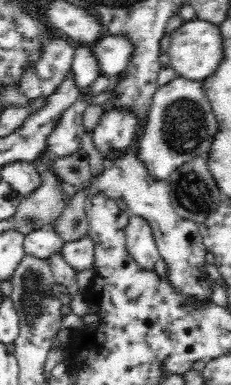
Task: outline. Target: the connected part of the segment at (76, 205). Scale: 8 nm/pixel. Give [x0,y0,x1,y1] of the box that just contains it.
[51,190,90,243]

